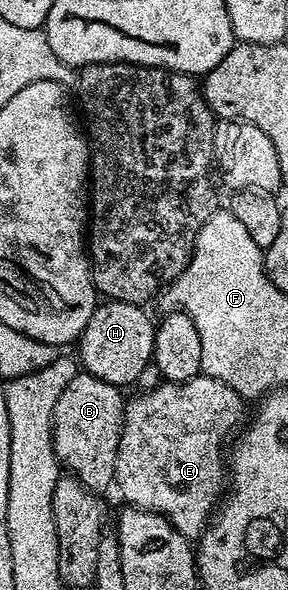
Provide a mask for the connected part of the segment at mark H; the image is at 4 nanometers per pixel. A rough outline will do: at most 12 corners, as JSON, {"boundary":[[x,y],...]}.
{"boundary":[[99,302],[76,340],[81,370],[119,389],[154,357],[155,320]]}

